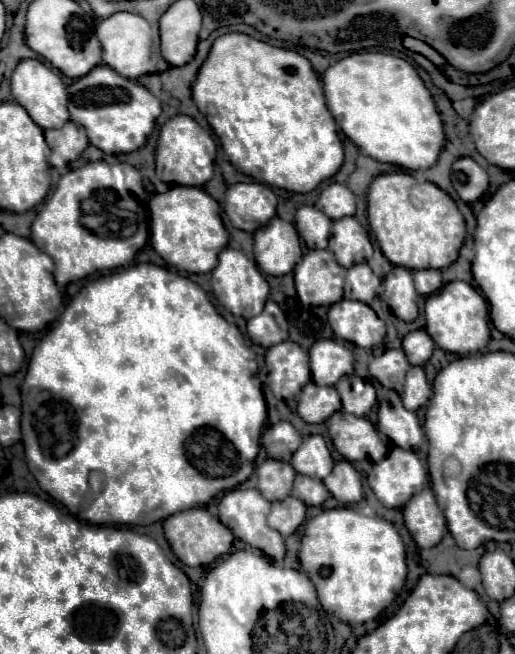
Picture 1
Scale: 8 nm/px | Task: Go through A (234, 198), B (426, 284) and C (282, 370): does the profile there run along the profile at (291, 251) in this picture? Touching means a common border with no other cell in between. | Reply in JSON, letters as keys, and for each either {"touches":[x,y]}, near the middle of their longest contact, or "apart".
{"A":{"touches":[265,224]},"B":"apart","C":"apart"}

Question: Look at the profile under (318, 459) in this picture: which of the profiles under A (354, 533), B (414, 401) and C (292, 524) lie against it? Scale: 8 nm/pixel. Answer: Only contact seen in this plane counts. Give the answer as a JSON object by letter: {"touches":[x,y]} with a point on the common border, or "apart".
{"A":"apart","B":"apart","C":"apart"}

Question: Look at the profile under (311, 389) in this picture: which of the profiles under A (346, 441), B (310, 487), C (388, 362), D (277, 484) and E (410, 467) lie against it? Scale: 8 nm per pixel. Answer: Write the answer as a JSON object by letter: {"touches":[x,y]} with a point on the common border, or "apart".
{"A":{"touches":[332,414]},"B":"apart","C":"apart","D":"apart","E":"apart"}

